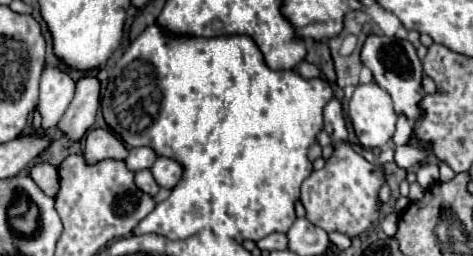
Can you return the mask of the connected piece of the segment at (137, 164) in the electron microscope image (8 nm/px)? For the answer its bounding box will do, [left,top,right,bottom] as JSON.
[125,147,157,171]

